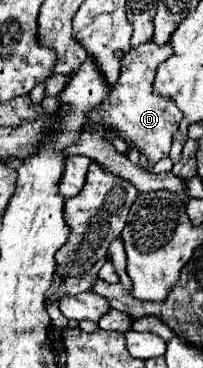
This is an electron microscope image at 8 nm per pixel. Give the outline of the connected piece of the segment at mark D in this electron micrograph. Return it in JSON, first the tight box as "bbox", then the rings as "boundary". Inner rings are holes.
{"bbox":[88,40,184,166],"boundary":[[[148,40],[148,44],[140,44],[140,48],[132,48],[130,52],[124,52],[122,66],[120,66],[120,78],[108,98],[90,110],[88,118],[98,124],[112,126],[120,136],[128,140],[128,150],[138,150],[148,166],[154,166],[158,160],[166,158],[170,152],[170,140],[184,116],[180,116],[180,110],[168,96],[156,96],[152,92],[156,68],[160,62],[164,62],[168,56],[172,56],[172,44],[156,44],[154,40]]]}

